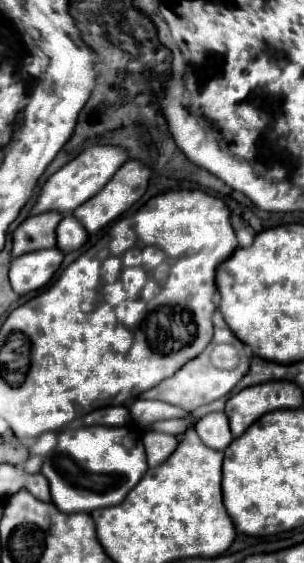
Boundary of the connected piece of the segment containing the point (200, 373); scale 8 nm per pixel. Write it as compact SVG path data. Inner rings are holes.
M214 329L214 337L210 341L210 345L194 359L190 359L186 365L182 365L182 369L178 369L178 373L174 373L174 377L168 377L166 381L160 381L154 389L148 389L146 393L142 393L140 397L146 397L146 399L160 399L160 401L168 401L170 405L176 405L188 413L192 413L196 407L200 405L206 405L206 403L212 403L224 395L228 395L234 385L248 373L250 369L250 357L246 355L246 345L242 341L238 341L238 337L230 331L230 329ZM218 343L232 343L238 347L240 351L240 365L236 369L230 369L230 371L224 371L224 369L216 369L212 363L210 363L210 351L218 345Z

